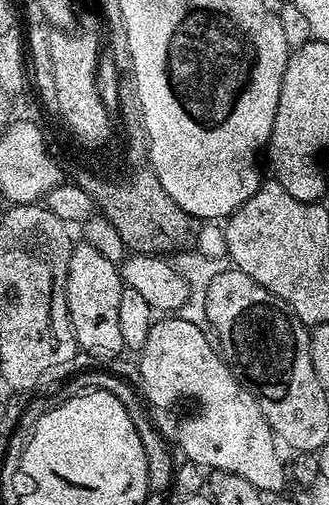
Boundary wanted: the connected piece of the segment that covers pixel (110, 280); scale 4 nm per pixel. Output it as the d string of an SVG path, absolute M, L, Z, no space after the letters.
M83 243L72 246L66 275L66 303L77 346L96 357L112 357L125 352L122 331L118 327L118 302L126 288L120 280L117 262L106 259L102 251Z

